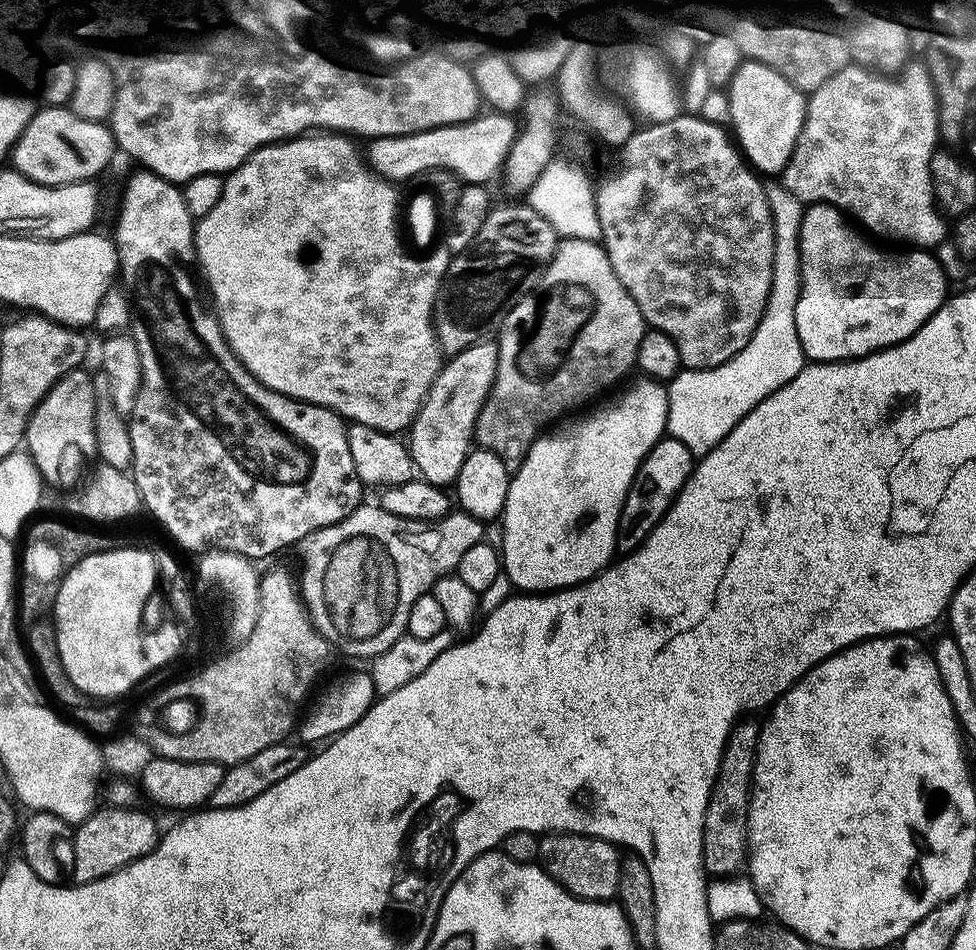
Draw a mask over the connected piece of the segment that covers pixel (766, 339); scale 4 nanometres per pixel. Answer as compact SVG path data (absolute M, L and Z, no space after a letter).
M772 182L766 186L771 216L775 226L774 277L770 298L767 300L762 322L754 338L730 362L722 367L698 371L682 370L668 386L668 431L675 440L685 444L696 458L709 455L742 423L762 402L788 385L807 367L808 359L801 345L797 328L797 308L801 298L801 252L800 236L804 221L805 205L794 198L783 185Z

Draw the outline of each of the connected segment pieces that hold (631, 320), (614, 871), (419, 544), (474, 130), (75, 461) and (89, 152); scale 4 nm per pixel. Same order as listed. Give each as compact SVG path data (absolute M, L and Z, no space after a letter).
M564 240L538 287L516 301L499 329L498 378L476 423L475 443L498 454L498 458L506 462L506 470L515 474L549 426L563 421L567 412L590 403L595 396L602 395L607 388L614 387L634 372L642 338L648 331L638 302L630 298L626 286L622 286L618 274L614 274L614 266L603 243Z
M569 832L548 834L540 840L540 859L545 872L553 876L571 896L579 900L612 902L620 895L623 866L621 849L597 836L575 836Z
M365 503L350 518L329 528L318 530L300 541L298 551L304 563L302 599L316 629L329 645L348 656L371 662L386 654L390 646L403 640L410 622L410 614L418 600L431 593L434 585L443 578L456 574L462 558L474 546L485 543L485 521L456 510L431 524L421 520L407 520L390 514L375 503Z
M481 114L469 124L446 126L414 136L414 148L424 148L424 172L448 171L465 185L491 185L491 180L503 173L518 135L517 121L515 124L511 115L491 115Z
M77 370L69 376L63 376L54 390L50 390L46 399L37 406L28 427L26 448L32 460L41 470L52 468L60 484L79 478L80 456L96 456L94 382L92 376L86 373L87 371Z
M41 107L26 126L22 138L12 149L10 164L15 171L21 172L27 180L47 188L87 184L95 181L118 156L116 135L107 123L86 122L78 118L71 107Z

